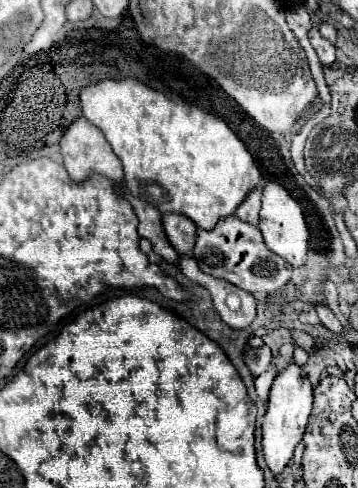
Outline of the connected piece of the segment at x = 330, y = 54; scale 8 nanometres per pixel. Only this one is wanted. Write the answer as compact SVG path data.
M312 27L310 33L308 33L308 37L310 37L310 43L312 43L314 51L320 57L320 63L322 65L332 65L334 59L336 59L336 47L318 33L318 27Z

